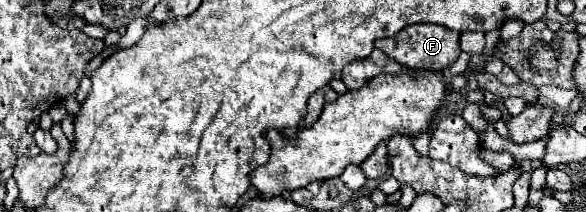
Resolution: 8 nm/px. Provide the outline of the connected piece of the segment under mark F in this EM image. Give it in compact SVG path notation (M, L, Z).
M413 24L413 26L407 26L393 38L379 38L375 42L375 48L383 50L385 54L389 54L399 64L403 64L407 68L415 68L415 70L421 70L421 68L427 68L427 70L449 68L457 60L457 56L461 54L459 34L455 30L449 30L449 28L437 26L437 24Z

